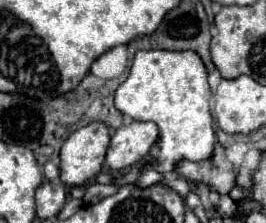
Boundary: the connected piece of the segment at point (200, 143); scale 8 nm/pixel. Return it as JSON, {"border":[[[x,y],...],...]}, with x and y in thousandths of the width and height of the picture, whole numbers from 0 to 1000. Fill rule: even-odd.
{"border":[[[519,229],[481,354],[436,399],[429,471],[459,516],[496,525],[504,543],[579,543],[602,578],[594,632],[564,668],[571,722],[534,722],[526,758],[571,749],[594,776],[639,776],[692,713],[707,722],[797,713],[812,605],[789,516],[789,381],[774,354],[774,300],[729,229]]]}

